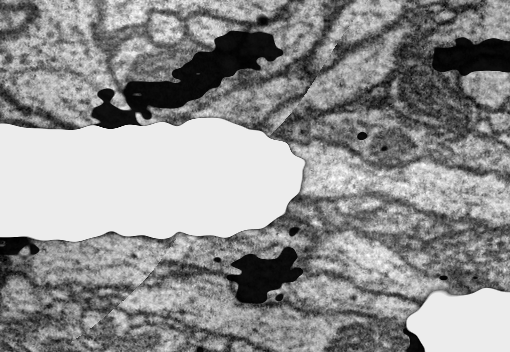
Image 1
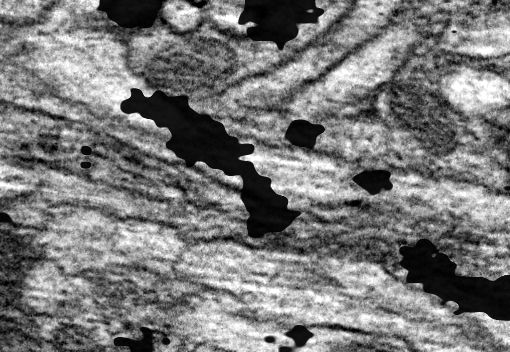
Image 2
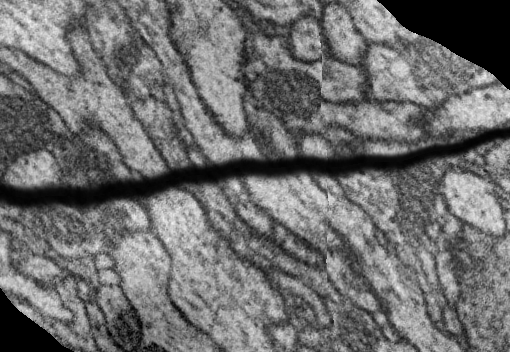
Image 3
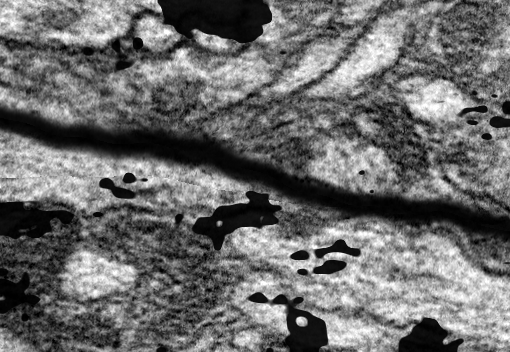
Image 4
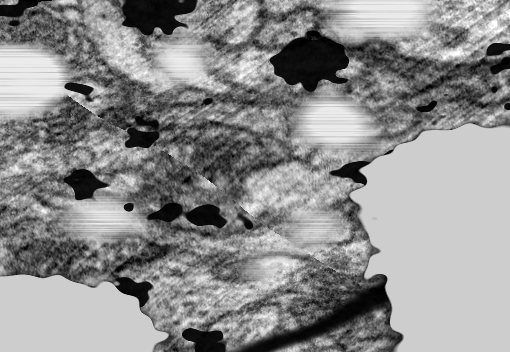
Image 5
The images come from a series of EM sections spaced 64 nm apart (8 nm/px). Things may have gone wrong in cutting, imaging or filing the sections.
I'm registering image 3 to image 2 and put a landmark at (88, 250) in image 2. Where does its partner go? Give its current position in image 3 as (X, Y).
(85, 171)

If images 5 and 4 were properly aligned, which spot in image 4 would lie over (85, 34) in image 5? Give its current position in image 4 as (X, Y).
(421, 25)

